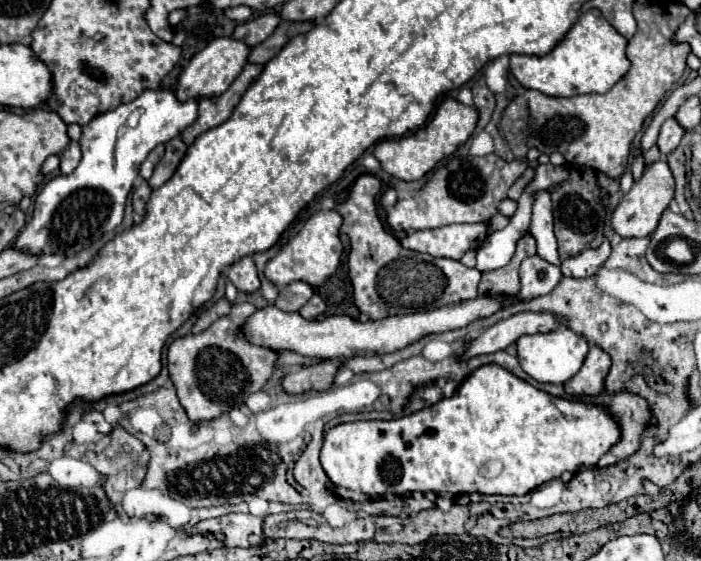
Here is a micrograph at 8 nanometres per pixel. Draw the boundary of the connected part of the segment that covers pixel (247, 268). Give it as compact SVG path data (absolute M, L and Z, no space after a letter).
M244 256L238 262L234 262L232 266L228 266L226 276L232 280L232 284L240 292L256 292L260 288L260 280L258 280L252 256Z

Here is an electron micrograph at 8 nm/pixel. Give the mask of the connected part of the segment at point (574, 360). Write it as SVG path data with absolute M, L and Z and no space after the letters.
M560 328L548 334L532 334L532 336L520 336L516 340L518 348L518 362L526 374L530 374L538 382L548 382L548 384L564 384L570 380L580 366L584 364L586 352L588 352L588 342L580 340L576 332L570 328Z

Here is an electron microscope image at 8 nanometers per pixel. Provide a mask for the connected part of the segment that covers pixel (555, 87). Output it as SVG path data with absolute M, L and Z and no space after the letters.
M588 10L580 14L580 20L572 26L566 38L546 56L510 56L510 70L514 78L524 88L534 88L548 96L576 96L576 94L592 94L592 92L608 92L630 68L626 58L624 36L618 36L608 20L598 10Z

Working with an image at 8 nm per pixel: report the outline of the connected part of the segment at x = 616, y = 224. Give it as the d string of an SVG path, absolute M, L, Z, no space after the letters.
M658 160L654 164L646 164L642 178L632 184L630 192L624 194L620 204L614 208L612 218L610 218L610 226L622 238L650 236L654 232L654 228L658 226L660 214L668 208L672 198L674 198L674 178L672 178L670 166L664 160Z

